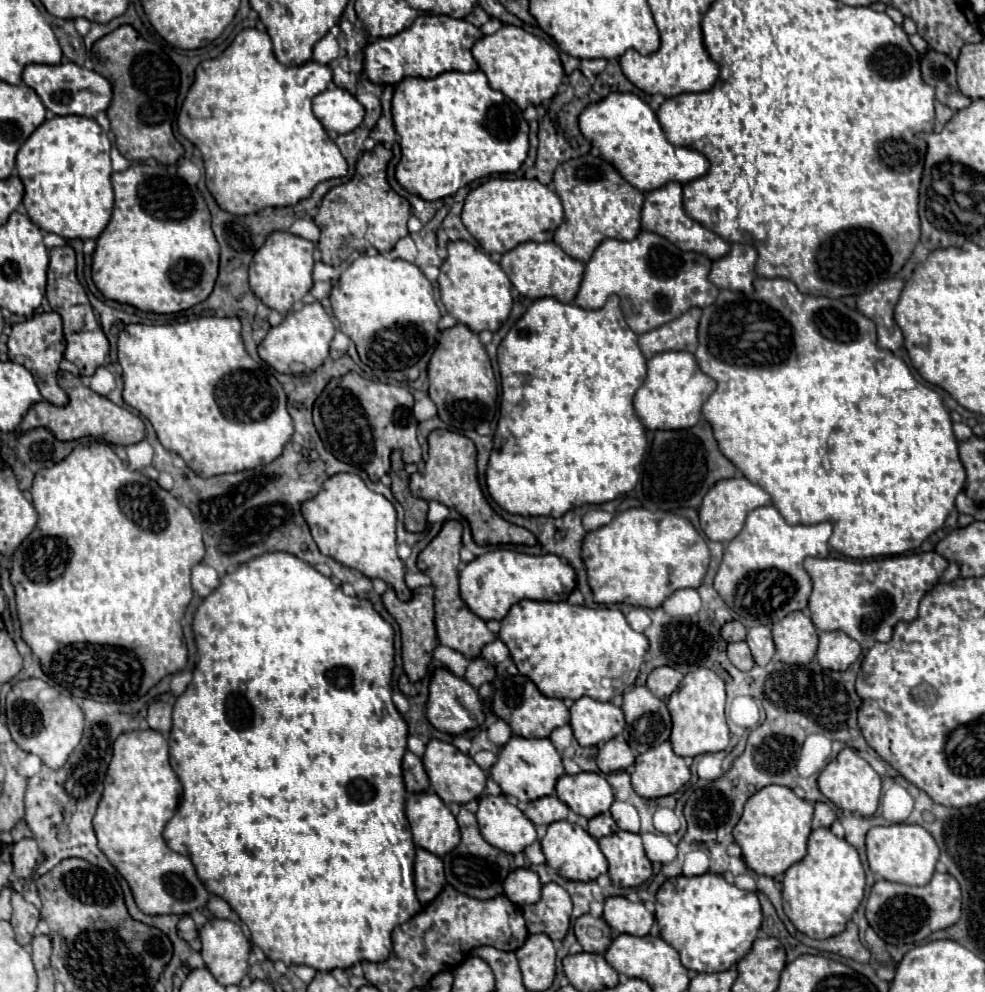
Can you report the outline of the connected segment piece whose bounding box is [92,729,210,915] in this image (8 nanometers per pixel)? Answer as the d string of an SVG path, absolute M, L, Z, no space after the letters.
M130 731L114 741L112 761L104 777L104 793L92 827L100 851L128 881L138 909L146 915L188 915L202 909L208 891L196 877L188 857L178 855L164 843L162 831L176 813L182 785L168 761L168 741L160 731Z

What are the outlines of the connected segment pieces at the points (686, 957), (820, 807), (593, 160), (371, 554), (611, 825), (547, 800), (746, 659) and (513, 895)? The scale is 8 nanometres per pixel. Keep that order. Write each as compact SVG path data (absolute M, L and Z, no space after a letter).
M718 873L666 879L656 893L654 915L660 937L680 953L682 965L696 973L716 973L736 965L752 949L762 923L758 897L738 889Z
M816 803L814 805L814 817L812 817L812 827L814 829L830 827L834 823L834 819L836 819L836 815L826 803Z
M596 153L566 161L554 173L554 191L564 207L564 223L554 233L554 243L570 257L588 263L594 249L608 237L630 241L640 233L640 211L644 195L626 183L620 173Z
M336 473L324 481L320 493L300 507L322 555L362 571L370 579L386 581L400 601L410 601L412 591L404 583L404 563L396 555L396 509L384 497L366 487L356 473Z
M602 813L602 815L596 815L588 821L588 829L586 829L594 839L600 839L600 837L606 837L606 835L612 835L618 831L618 825L616 821L612 819L610 813Z
M556 795L540 797L528 803L524 815L534 823L534 825L550 825L554 821L562 821L568 815L568 805L562 803Z
M746 641L728 643L728 659L740 671L750 671L754 667L754 661L752 661L752 655L750 655L750 649L748 649Z
M514 869L504 879L504 895L516 905L530 905L540 901L542 883L532 869Z

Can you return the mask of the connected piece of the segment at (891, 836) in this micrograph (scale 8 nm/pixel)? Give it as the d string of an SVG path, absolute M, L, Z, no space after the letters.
M898 823L898 825L872 827L866 833L866 857L870 871L880 879L904 885L926 885L934 875L940 851L936 841L924 827Z

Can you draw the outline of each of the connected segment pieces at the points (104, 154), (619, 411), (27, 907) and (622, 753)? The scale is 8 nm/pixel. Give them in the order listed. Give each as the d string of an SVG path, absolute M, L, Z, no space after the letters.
M64 115L44 121L20 147L16 155L16 171L24 183L22 203L26 213L42 231L56 233L64 239L96 239L108 225L114 207L114 191L110 185L110 139L94 119Z
M612 295L608 297L606 305L596 311L580 309L574 303L560 303L552 297L536 299L526 313L514 323L514 327L506 333L498 347L498 367L500 367L500 377L502 377L502 397L500 397L500 419L498 427L494 433L494 449L488 459L488 469L486 469L486 487L490 497L508 513L516 515L542 515L542 517L560 517L566 511L582 505L600 505L606 501L616 499L618 495L630 491L638 477L641 475L644 455L648 449L644 425L636 417L632 409L632 397L636 389L642 385L646 377L646 359L638 347L638 335L626 325L622 309L620 309L620 297Z
M12 891L12 907L14 907L14 913L12 913L12 927L14 927L14 933L16 933L16 941L20 945L28 945L34 937L34 929L40 921L40 911L28 903L20 893Z
M622 739L606 741L598 751L598 767L602 773L624 771L632 763L634 763L634 755L632 755L628 743Z

